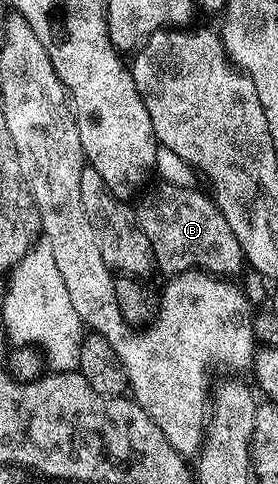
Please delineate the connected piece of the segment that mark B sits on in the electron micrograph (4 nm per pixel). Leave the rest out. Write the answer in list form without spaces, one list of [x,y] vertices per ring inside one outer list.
[[[158,182],[139,203],[135,214],[138,227],[149,241],[154,266],[167,277],[198,270],[214,277],[230,277],[245,267],[246,257],[233,229],[214,200],[195,187],[177,187]]]

